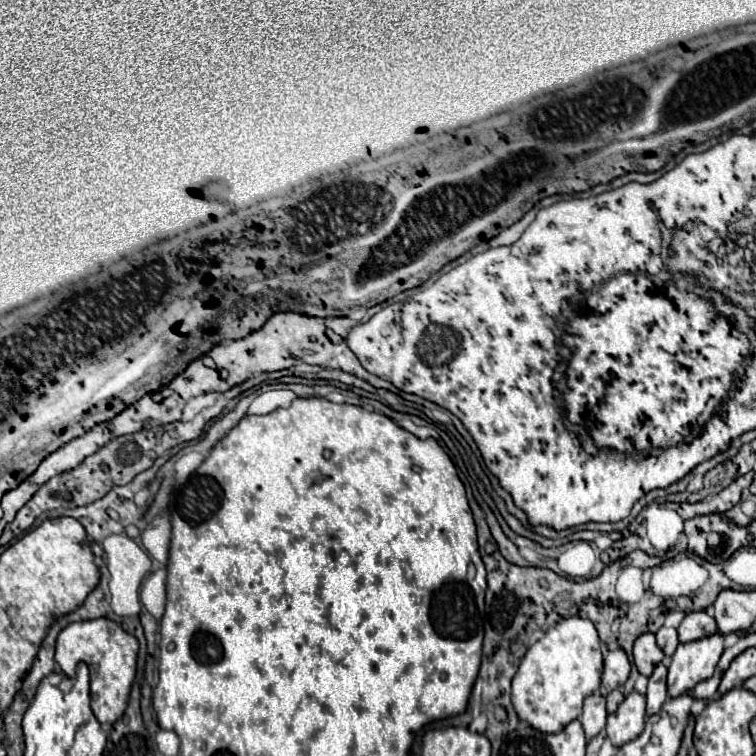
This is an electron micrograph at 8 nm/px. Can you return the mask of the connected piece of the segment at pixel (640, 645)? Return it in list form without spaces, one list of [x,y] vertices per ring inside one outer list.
[[[642,634],[634,642],[634,664],[638,666],[638,672],[648,678],[652,674],[654,666],[658,666],[660,662],[666,662],[666,656],[658,648],[654,634]]]

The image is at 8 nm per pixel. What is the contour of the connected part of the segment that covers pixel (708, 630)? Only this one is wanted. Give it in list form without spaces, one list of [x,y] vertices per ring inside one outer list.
[[[700,610],[700,612],[686,614],[684,622],[678,628],[678,638],[680,638],[680,642],[692,642],[692,640],[712,636],[716,632],[718,632],[716,620],[712,616],[708,616],[704,610]]]

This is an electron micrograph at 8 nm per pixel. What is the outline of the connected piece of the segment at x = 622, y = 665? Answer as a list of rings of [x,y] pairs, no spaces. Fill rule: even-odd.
[[[610,650],[604,658],[604,672],[602,672],[602,686],[600,686],[600,694],[606,696],[608,692],[616,690],[618,686],[622,686],[628,680],[630,674],[630,662],[624,654],[624,650]]]

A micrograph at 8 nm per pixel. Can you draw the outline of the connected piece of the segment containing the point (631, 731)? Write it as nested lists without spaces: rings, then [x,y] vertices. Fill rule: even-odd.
[[[628,694],[624,702],[618,706],[616,714],[608,716],[606,738],[612,746],[622,746],[640,736],[644,730],[644,714],[646,714],[646,698],[642,694]]]

